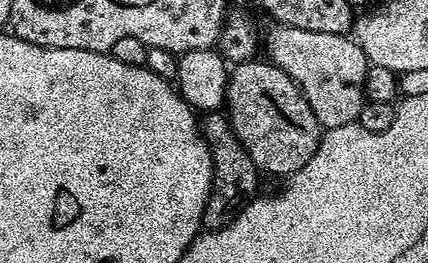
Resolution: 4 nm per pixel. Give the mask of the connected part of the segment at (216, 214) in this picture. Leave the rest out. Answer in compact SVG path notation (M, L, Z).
M224 112L204 114L200 118L199 128L202 139L211 151L213 164L213 189L209 192L209 201L205 205L205 221L210 226L220 227L228 223L230 217L258 196L259 170L257 164L251 159L251 155L247 155L243 143L239 143L228 116Z

